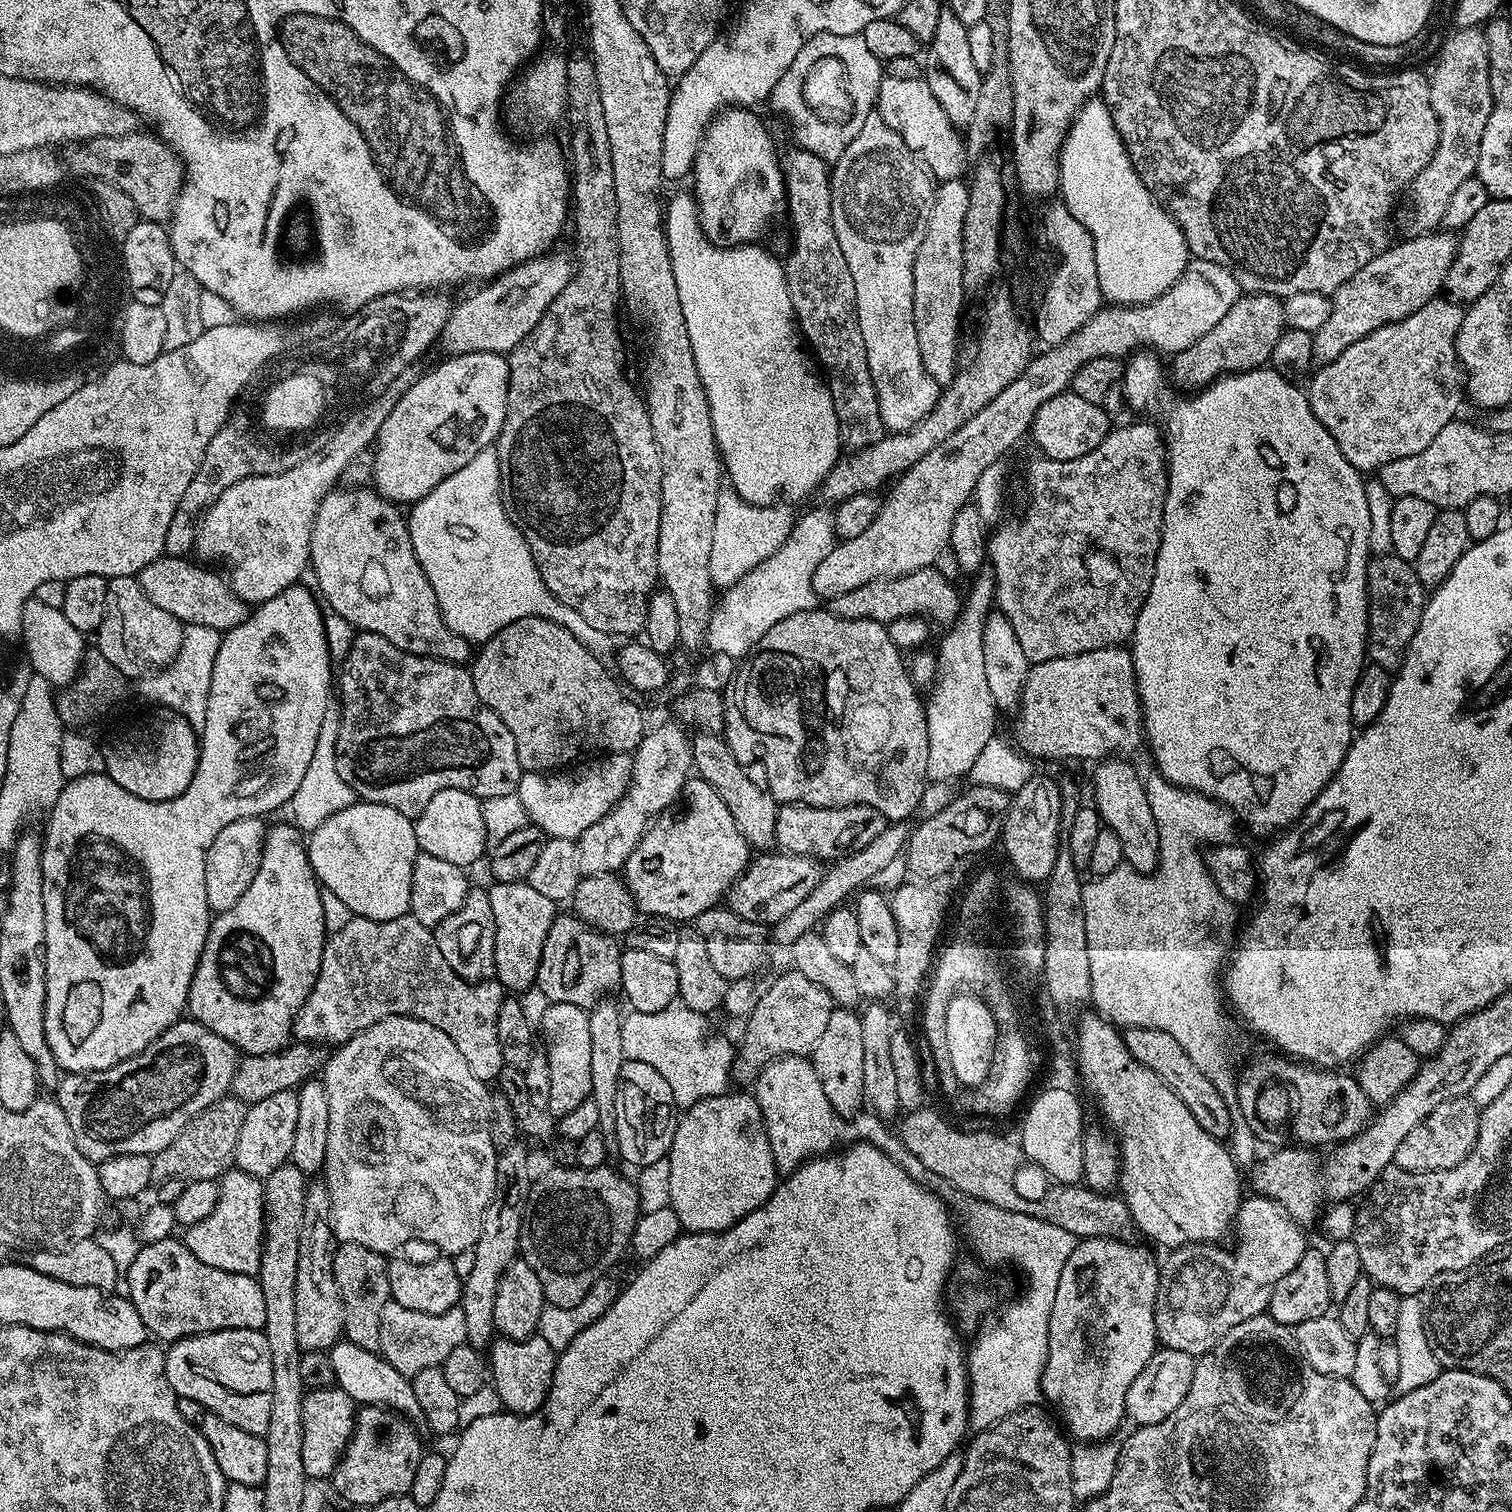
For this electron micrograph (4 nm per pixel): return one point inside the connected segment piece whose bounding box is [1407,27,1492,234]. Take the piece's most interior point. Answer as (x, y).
(1460, 94)

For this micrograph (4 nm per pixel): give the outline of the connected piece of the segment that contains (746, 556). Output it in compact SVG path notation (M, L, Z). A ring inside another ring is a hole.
M721 487L714 514L714 539L710 545L710 578L717 589L723 590L738 582L754 566L766 562L786 542L792 524L784 517L780 506L748 504L740 499L736 489Z

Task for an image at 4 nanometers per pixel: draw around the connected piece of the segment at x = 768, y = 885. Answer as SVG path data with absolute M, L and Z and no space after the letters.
M764 850L753 855L743 874L732 883L726 897L726 907L734 914L755 924L773 926L794 907L801 905L821 879L825 869L813 856L795 856L779 850Z

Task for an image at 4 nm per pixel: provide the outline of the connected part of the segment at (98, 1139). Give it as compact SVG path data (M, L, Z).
M181 1018L175 1024L171 1024L158 1038L154 1038L154 1042L150 1042L150 1046L146 1046L146 1050L142 1050L138 1054L134 1054L106 1070L70 1072L61 1075L54 1089L54 1099L56 1103L62 1106L62 1114L66 1114L66 1122L70 1122L70 1130L74 1134L74 1142L78 1146L78 1150L82 1150L82 1154L87 1160L99 1162L106 1158L121 1156L122 1154L142 1154L143 1156L153 1157L157 1152L166 1150L166 1146L170 1146L170 1142L174 1142L174 1138L178 1138L178 1134L182 1134L182 1130L195 1116L202 1114L202 1110L206 1110L214 1102L218 1102L224 1096L229 1095L237 1063L238 1050L233 1044L226 1042L226 1038L214 1034L214 1030L202 1026L197 1020Z

